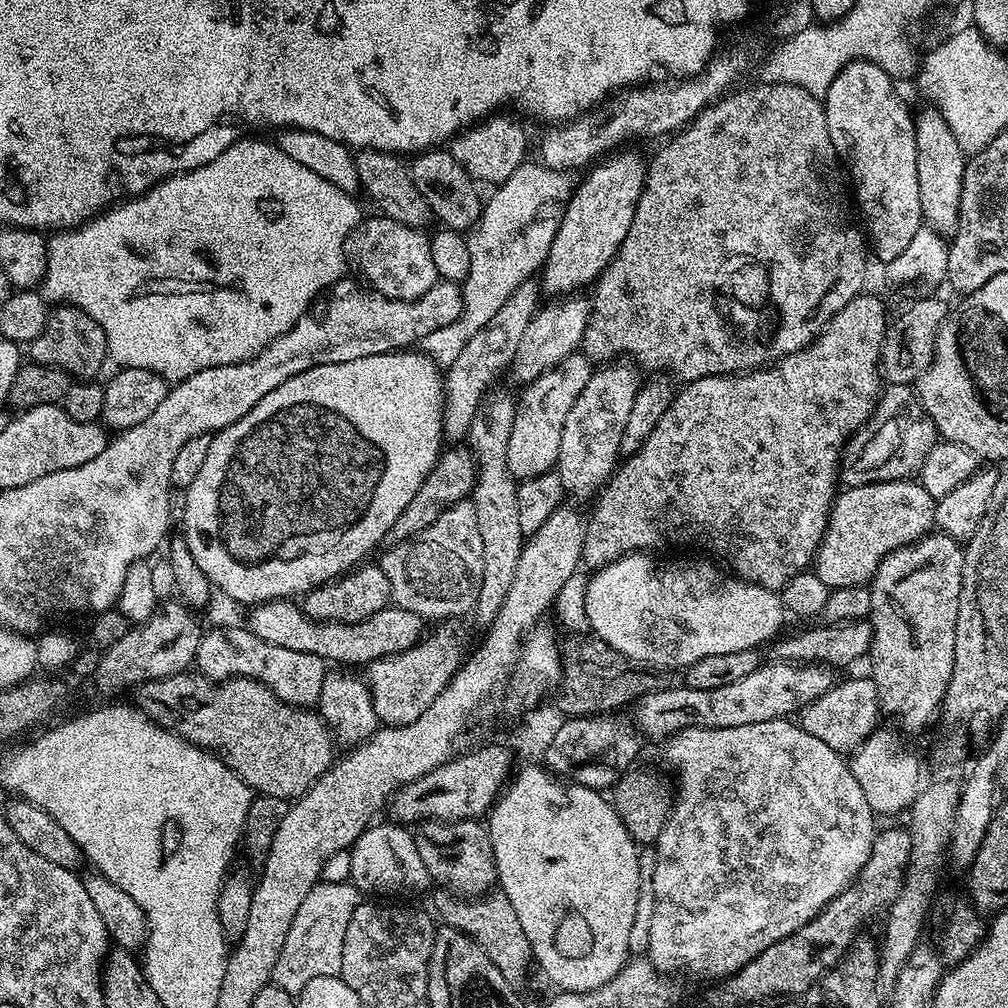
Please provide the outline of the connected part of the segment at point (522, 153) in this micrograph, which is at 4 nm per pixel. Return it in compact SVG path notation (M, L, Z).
M493 114L471 128L456 133L450 141L454 162L458 162L470 179L481 185L498 186L506 182L506 178L510 178L510 174L514 174L514 170L518 170L529 159L528 136L523 126L514 117L504 115L508 114Z

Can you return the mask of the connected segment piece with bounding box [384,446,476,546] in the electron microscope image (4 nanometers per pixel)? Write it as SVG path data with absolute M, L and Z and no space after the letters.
M467 446L449 448L452 448L449 452L448 449L441 451L430 474L426 474L426 482L422 482L422 486L418 486L418 494L414 494L414 498L408 503L406 510L402 510L402 514L398 514L394 526L390 526L390 530L384 535L385 545L391 546L401 544L404 540L411 540L413 536L426 530L426 526L434 523L444 511L454 507L459 500L471 497L472 486L476 482L476 460L472 456L472 450Z

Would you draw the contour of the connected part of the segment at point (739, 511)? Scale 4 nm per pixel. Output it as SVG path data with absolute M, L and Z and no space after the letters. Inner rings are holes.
M861 294L855 296L838 314L834 314L831 322L820 331L812 343L794 354L784 356L771 366L753 368L750 372L741 372L730 376L707 376L697 380L687 381L684 388L675 393L672 404L658 419L654 430L646 438L644 444L636 453L627 457L608 477L608 483L595 497L596 505L592 508L592 517L587 517L584 526L584 541L580 555L583 567L588 570L604 568L610 562L620 560L631 552L648 552L660 550L663 544L693 544L696 548L705 548L712 558L724 556L723 563L741 580L749 580L763 588L779 590L793 580L800 572L809 571L816 559L816 551L824 537L828 519L832 513L832 505L838 495L840 480L840 458L845 444L860 427L867 422L876 411L882 391L880 374L880 344L884 340L884 332L890 323L889 317L884 317L884 304L876 296Z

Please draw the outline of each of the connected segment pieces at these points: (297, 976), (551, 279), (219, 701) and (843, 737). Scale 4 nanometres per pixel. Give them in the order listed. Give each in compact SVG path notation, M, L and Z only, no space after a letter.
M318 882L298 908L290 924L282 953L278 954L278 961L275 962L278 975L273 977L272 982L295 996L313 978L339 975L346 928L354 910L363 902L363 893L350 882Z
M620 154L601 159L581 184L579 181L564 208L558 234L554 234L554 242L550 242L542 269L542 288L547 295L549 292L549 297L563 298L569 293L579 293L584 290L580 288L599 280L604 267L622 246L630 222L634 222L634 210L644 189L646 164L636 156L616 155Z
M189 670L139 685L134 695L135 707L153 724L168 732L175 732L194 746L206 749L226 766L230 766L230 770L234 770L234 774L238 774L242 782L252 787L253 793L261 796L295 801L316 781L322 779L334 763L334 737L328 731L324 719L315 711L295 708L292 704L282 702L266 685L257 680L235 676L233 680L213 682Z
M867 675L860 676L857 680L841 679L822 698L810 702L798 713L798 723L806 734L814 734L814 738L826 742L830 750L841 754L851 754L857 746L876 731L878 721L881 719L880 703L878 702L878 690L874 682Z

